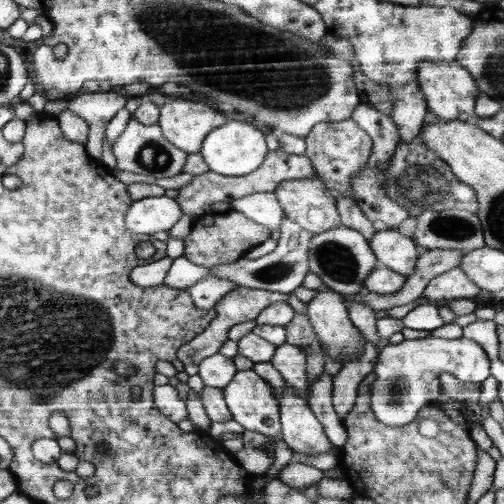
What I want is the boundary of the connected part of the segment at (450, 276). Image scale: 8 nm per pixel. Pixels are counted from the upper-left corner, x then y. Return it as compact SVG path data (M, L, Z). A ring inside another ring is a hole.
M458 266L433 279L424 290L423 296L430 300L430 303L436 303L454 298L473 298L476 294L478 285Z

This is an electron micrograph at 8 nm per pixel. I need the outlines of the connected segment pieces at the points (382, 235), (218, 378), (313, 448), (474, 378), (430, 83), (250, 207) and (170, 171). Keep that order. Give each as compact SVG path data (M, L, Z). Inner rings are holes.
M378 229L371 240L371 247L382 266L405 277L416 272L418 248L413 238L400 234L397 229Z
M218 352L200 362L197 374L204 381L205 386L224 388L237 371L232 358Z
M288 383L284 385L280 398L280 414L282 419L282 434L284 440L293 452L314 453L330 452L332 444L328 441L322 424L317 420L309 408L307 400L299 397L297 392Z
M426 337L386 346L379 352L373 368L375 381L371 388L370 409L376 414L376 420L386 426L412 423L422 408L437 402L441 392L438 379L441 372L454 374L462 382L480 384L491 375L490 360L478 342L464 337L456 340Z
M423 61L418 68L418 81L427 99L430 113L443 120L472 120L475 117L475 104L480 92L475 77L457 61L451 63Z
M274 191L248 194L232 200L230 204L231 210L243 213L247 218L272 231L280 231L281 222L286 217Z
M132 117L126 128L120 133L116 142L111 146L112 154L115 156L115 166L112 173L118 170L152 176L152 178L170 178L184 171L187 159L190 158L184 149L176 148L171 141L162 133L162 126L158 123L145 125Z

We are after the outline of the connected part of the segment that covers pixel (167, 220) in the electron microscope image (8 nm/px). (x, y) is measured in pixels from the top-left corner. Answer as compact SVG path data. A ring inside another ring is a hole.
M154 196L133 202L125 216L125 224L132 232L152 235L170 230L182 215L181 206L174 198Z

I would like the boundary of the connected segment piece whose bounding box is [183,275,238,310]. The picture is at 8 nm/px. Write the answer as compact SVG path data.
M210 275L183 291L191 296L196 308L209 310L217 304L218 300L222 300L228 292L232 292L236 288L238 288L238 284Z

